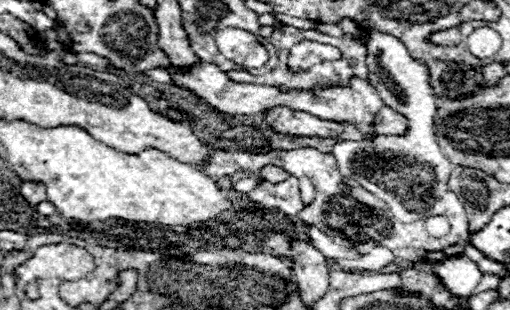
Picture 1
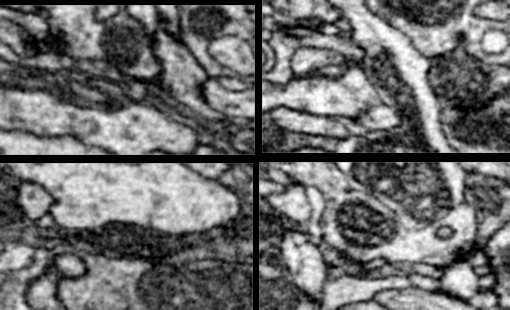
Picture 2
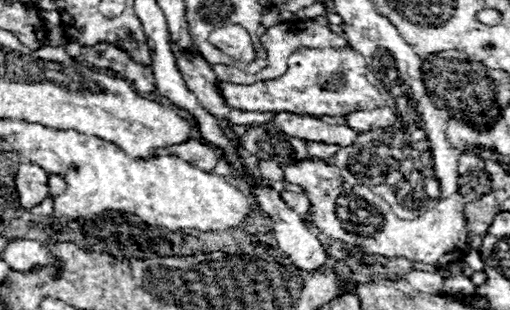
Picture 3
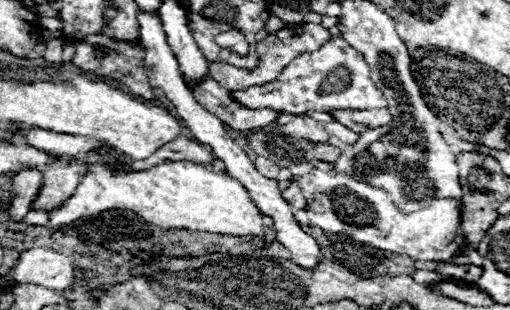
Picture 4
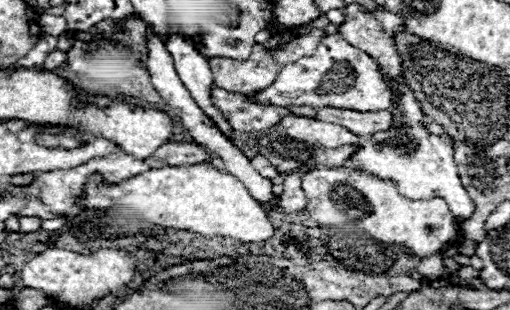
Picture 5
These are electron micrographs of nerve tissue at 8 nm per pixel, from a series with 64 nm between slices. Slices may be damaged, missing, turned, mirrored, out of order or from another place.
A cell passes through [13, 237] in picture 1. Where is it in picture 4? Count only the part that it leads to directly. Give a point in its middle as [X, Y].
[55, 271]

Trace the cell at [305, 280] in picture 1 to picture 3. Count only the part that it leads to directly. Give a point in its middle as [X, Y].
[303, 249]

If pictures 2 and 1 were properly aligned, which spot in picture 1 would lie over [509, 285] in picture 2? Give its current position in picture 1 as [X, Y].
[506, 282]

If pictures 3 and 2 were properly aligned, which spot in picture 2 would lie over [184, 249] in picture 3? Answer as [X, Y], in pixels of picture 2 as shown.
[181, 257]

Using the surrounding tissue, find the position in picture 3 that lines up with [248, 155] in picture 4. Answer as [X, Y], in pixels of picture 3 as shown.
[249, 156]

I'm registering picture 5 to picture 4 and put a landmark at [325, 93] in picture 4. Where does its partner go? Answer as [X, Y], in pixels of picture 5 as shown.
[325, 93]

